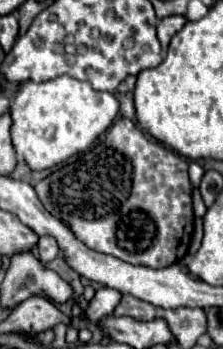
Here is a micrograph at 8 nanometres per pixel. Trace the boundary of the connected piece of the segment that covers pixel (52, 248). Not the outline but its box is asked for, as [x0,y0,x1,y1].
[37,237,59,263]

